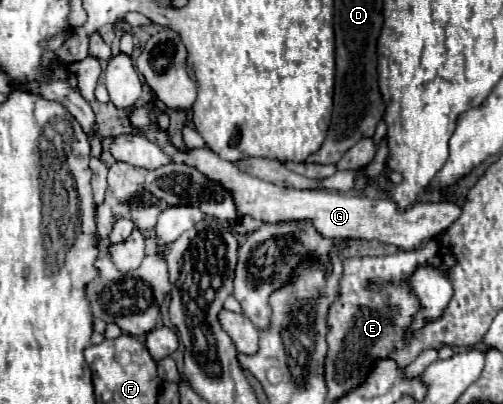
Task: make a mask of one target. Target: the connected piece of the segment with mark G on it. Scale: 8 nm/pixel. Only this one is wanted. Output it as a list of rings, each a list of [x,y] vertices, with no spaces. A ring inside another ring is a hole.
[[[136,107],[130,111],[130,121],[134,127],[142,129],[144,135],[162,145],[166,153],[172,157],[174,163],[188,163],[202,171],[208,179],[220,183],[226,187],[236,205],[240,215],[250,215],[260,221],[278,223],[278,221],[290,221],[290,219],[310,219],[314,227],[326,235],[326,237],[360,237],[360,239],[378,239],[382,243],[398,245],[400,249],[416,249],[436,235],[442,235],[462,213],[462,209],[452,201],[438,201],[438,203],[414,203],[406,207],[404,211],[398,211],[396,203],[388,197],[382,199],[368,199],[368,197],[354,197],[354,195],[340,195],[332,191],[314,191],[314,189],[288,189],[288,187],[276,187],[274,183],[256,179],[252,175],[246,175],[238,171],[230,161],[220,159],[210,149],[190,149],[188,153],[178,151],[174,145],[168,145],[168,137],[164,131],[158,129],[158,125],[152,121],[146,107]]]

